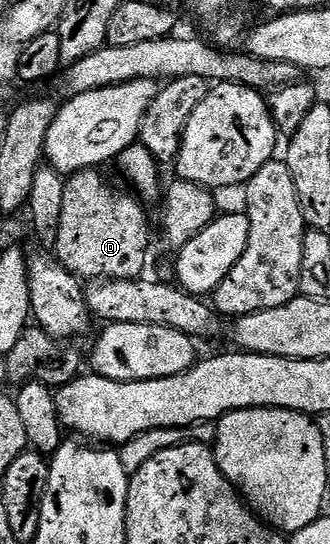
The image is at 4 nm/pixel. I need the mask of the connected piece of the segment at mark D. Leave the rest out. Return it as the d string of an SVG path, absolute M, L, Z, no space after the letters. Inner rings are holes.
M99 168L83 169L65 180L66 196L62 203L62 219L58 223L58 239L54 246L54 256L64 268L81 279L130 279L137 280L148 261L148 240L152 233L148 230L148 213L143 209L141 198L127 188L119 189L103 177Z

